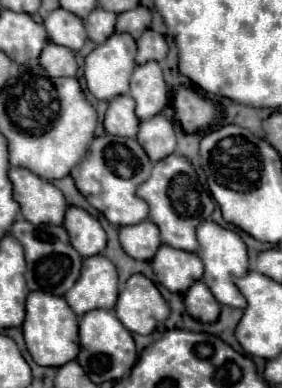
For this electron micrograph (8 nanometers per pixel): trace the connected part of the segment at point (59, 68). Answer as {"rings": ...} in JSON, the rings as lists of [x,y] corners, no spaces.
{"rings":[[[48,41],[48,45],[44,47],[40,65],[46,69],[48,77],[72,77],[78,71],[74,53],[68,47],[60,47],[52,41]]]}

